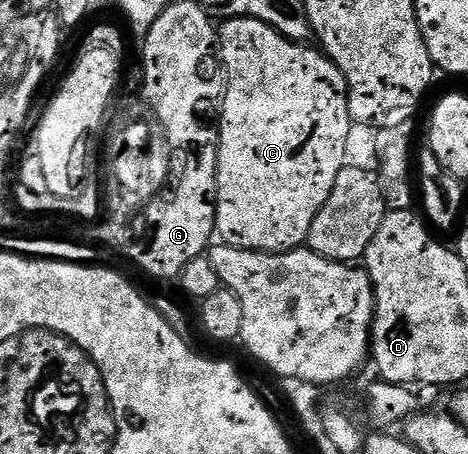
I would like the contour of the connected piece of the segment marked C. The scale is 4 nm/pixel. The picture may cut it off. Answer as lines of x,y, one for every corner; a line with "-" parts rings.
230,17
225,20
226,23
221,24
220,30
216,35
216,54
220,60
221,70
224,72
224,94
220,99
220,111
222,107
222,123
217,124
218,129
218,199
214,203
216,205
216,221
214,222
214,229
217,238
221,240
227,247
235,247
236,249
244,249
245,251
297,251
303,246
308,237
308,229
312,229
312,221
316,221
316,213
320,213
320,209
324,205
324,201
328,201
328,193
332,193
332,185
336,185
336,177
340,173
340,169
347,166
348,159
346,159
346,146
350,143
350,127
352,128
352,120
350,118
350,110
348,109
348,89
346,88
346,79
340,73
340,69
327,59
321,50
315,49
313,51
310,45
303,45
295,43
293,39
284,38
279,31
272,29
268,25
264,25
264,21
259,19
248,19
245,17

